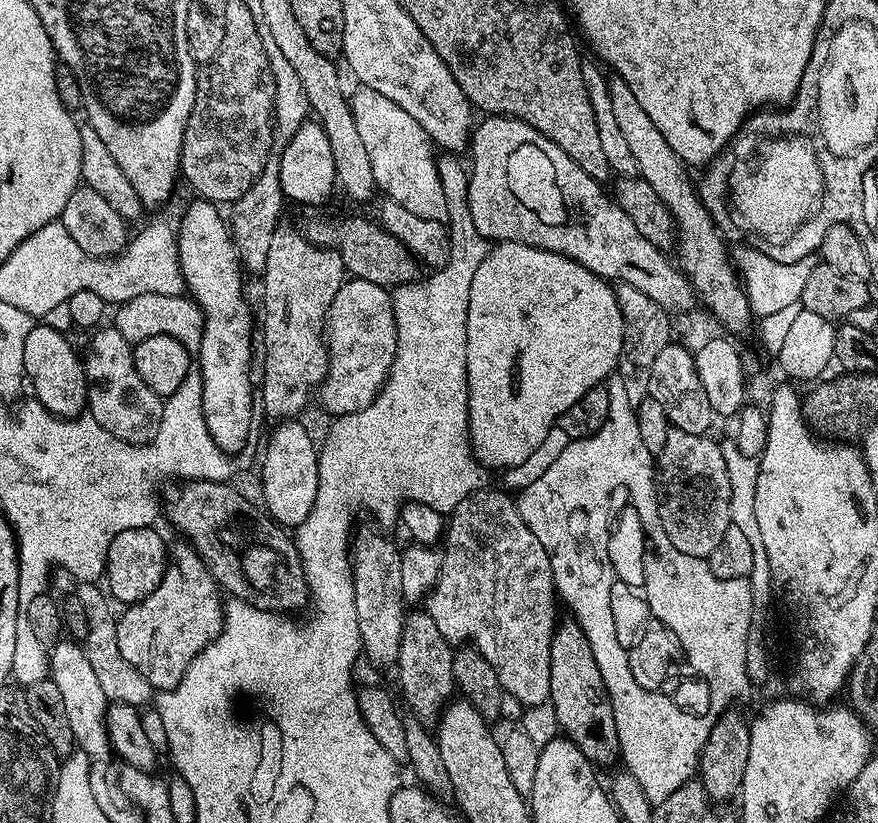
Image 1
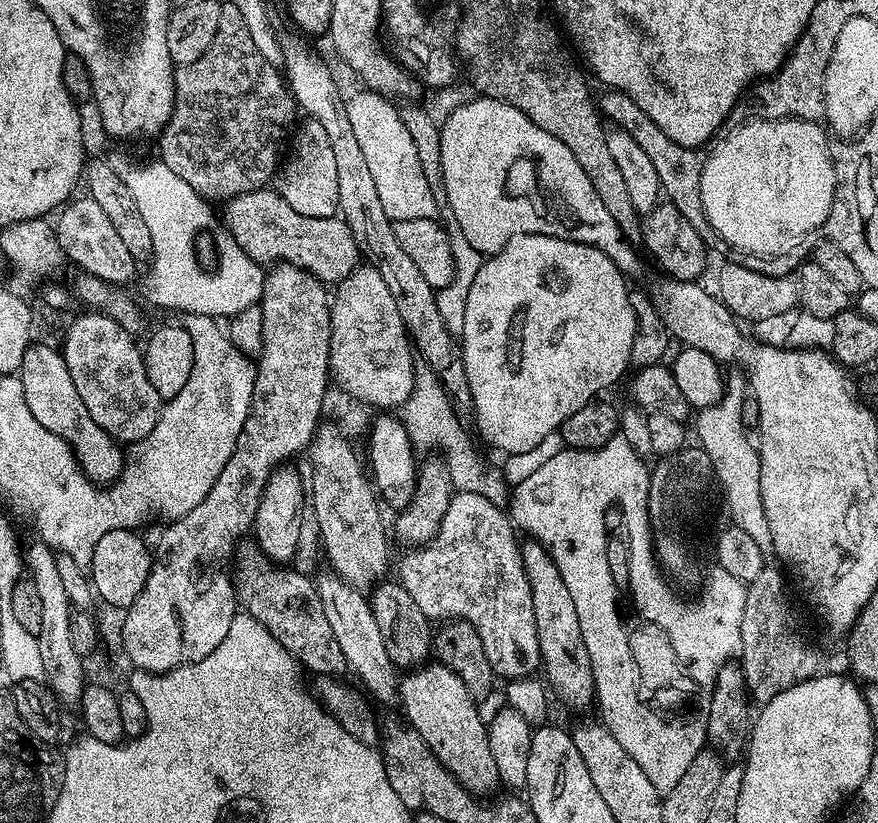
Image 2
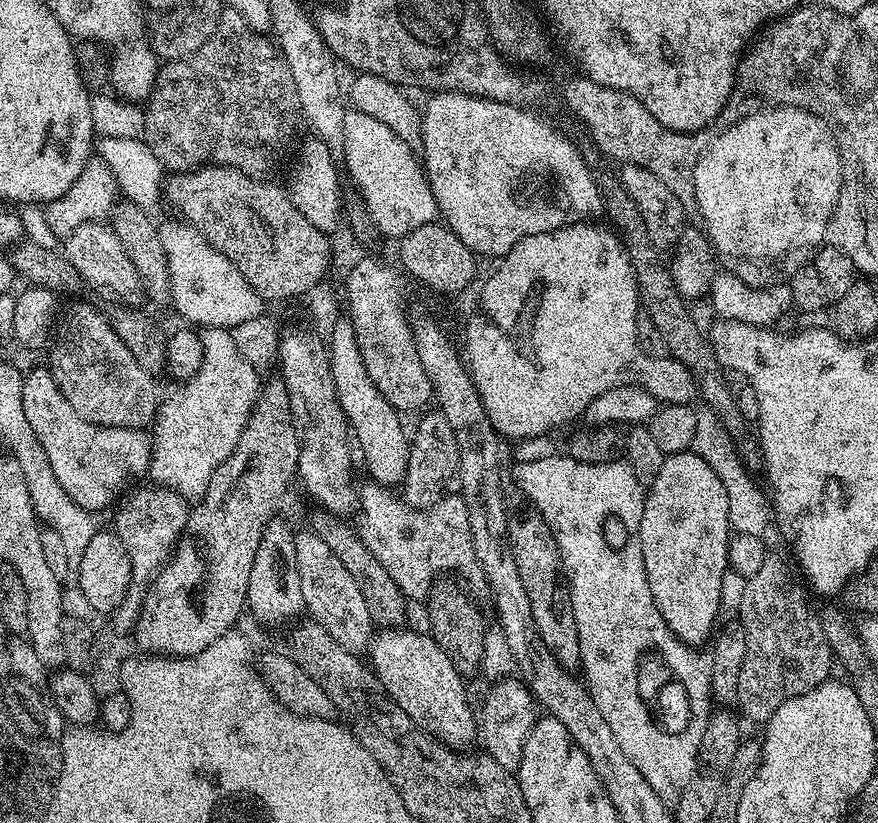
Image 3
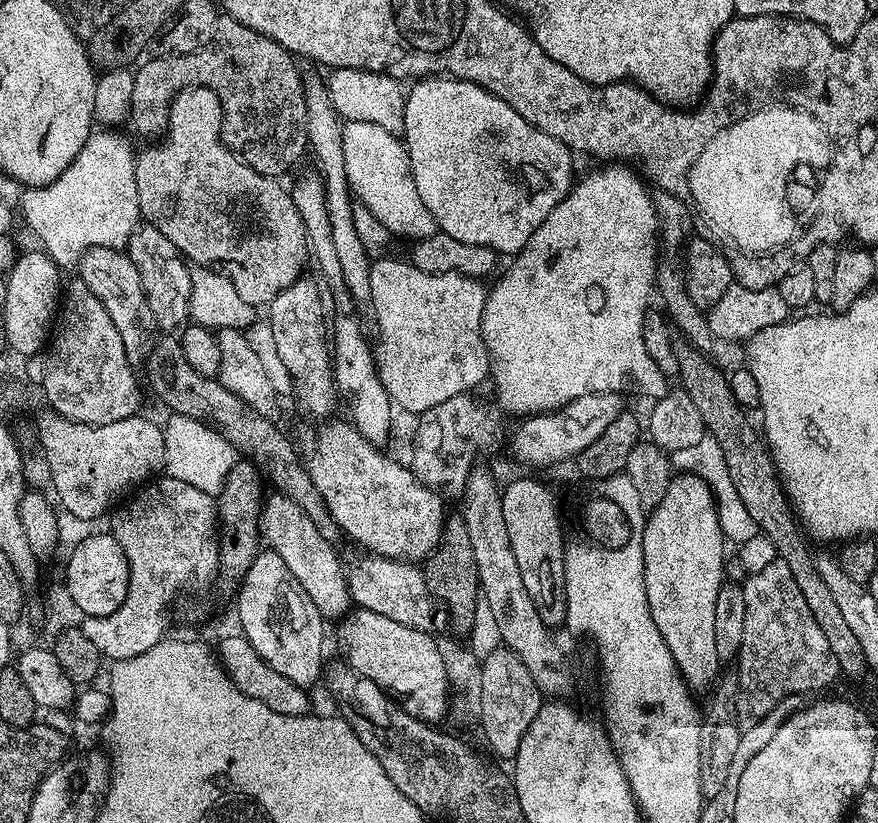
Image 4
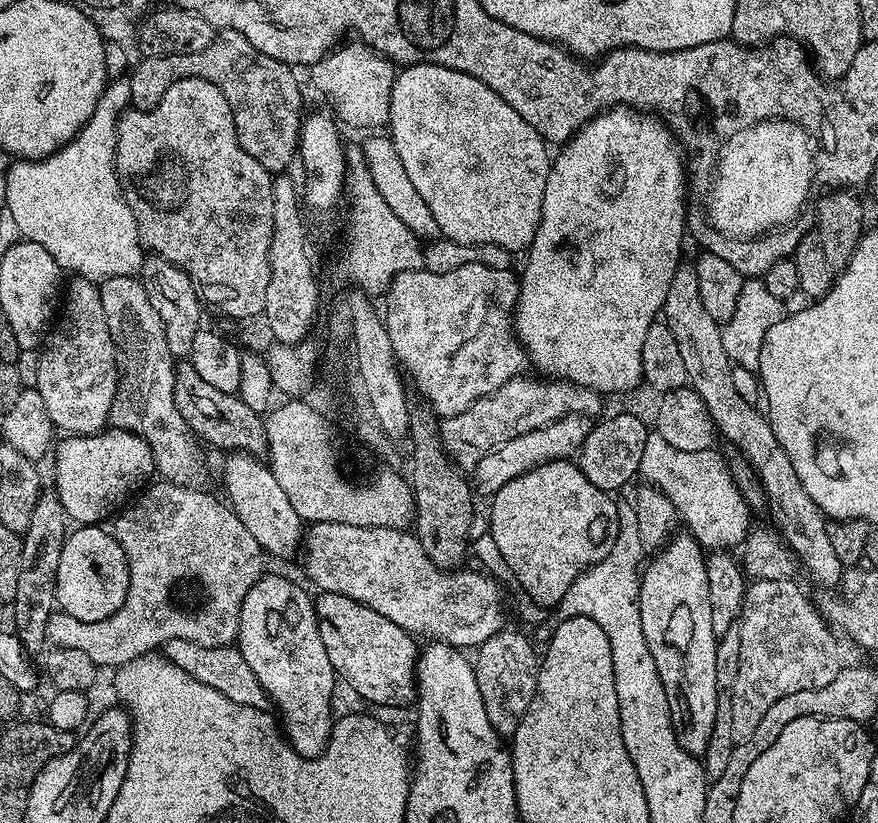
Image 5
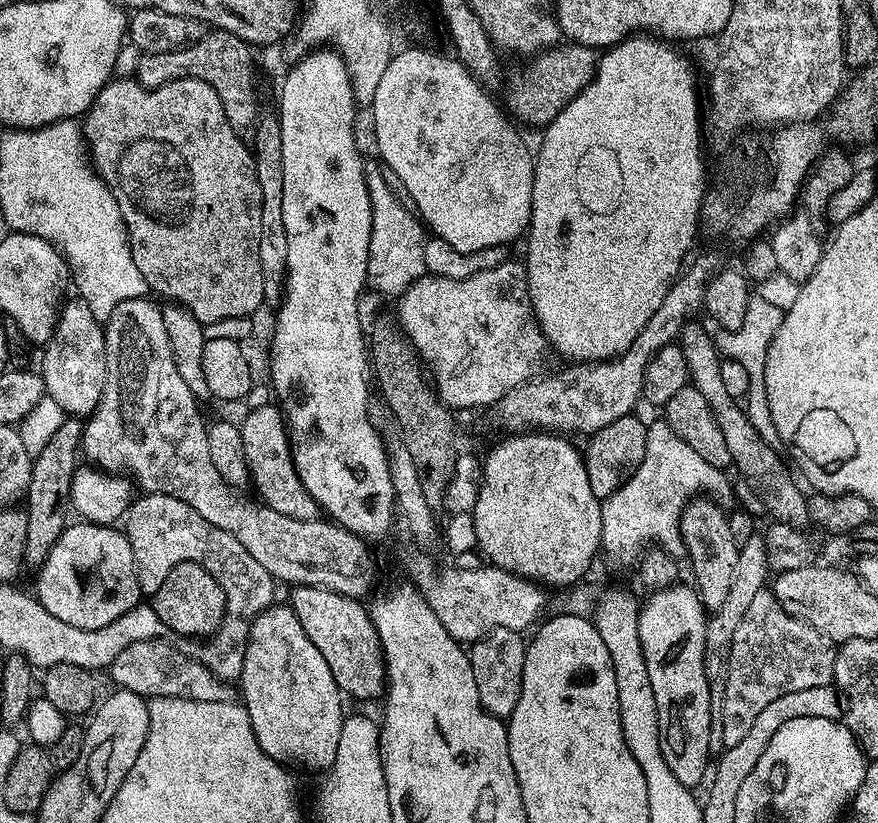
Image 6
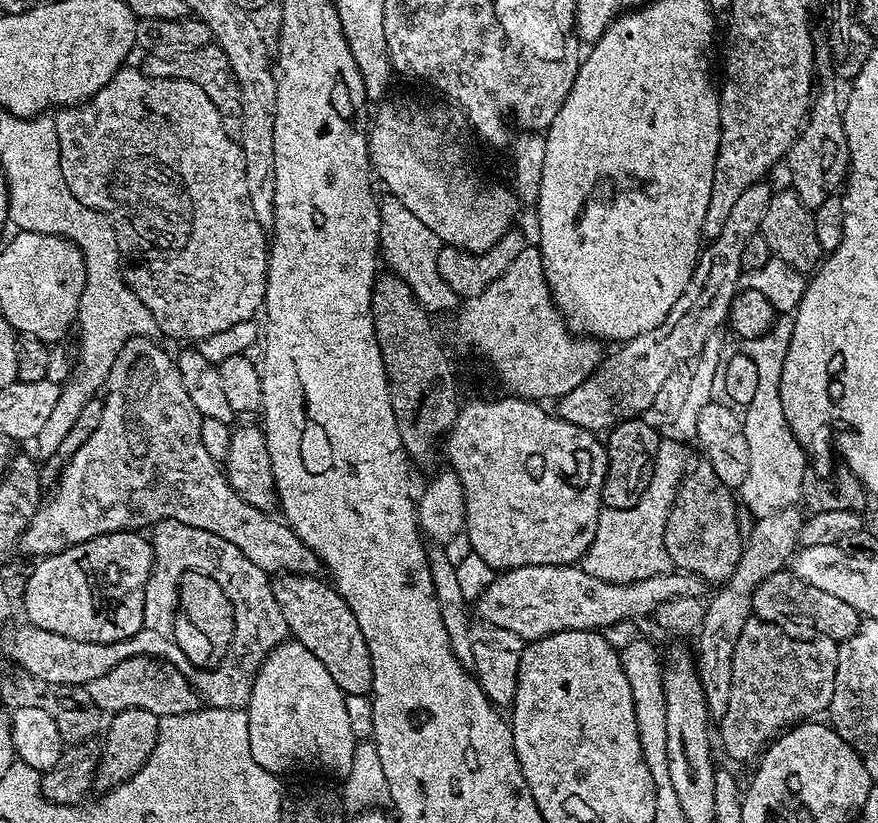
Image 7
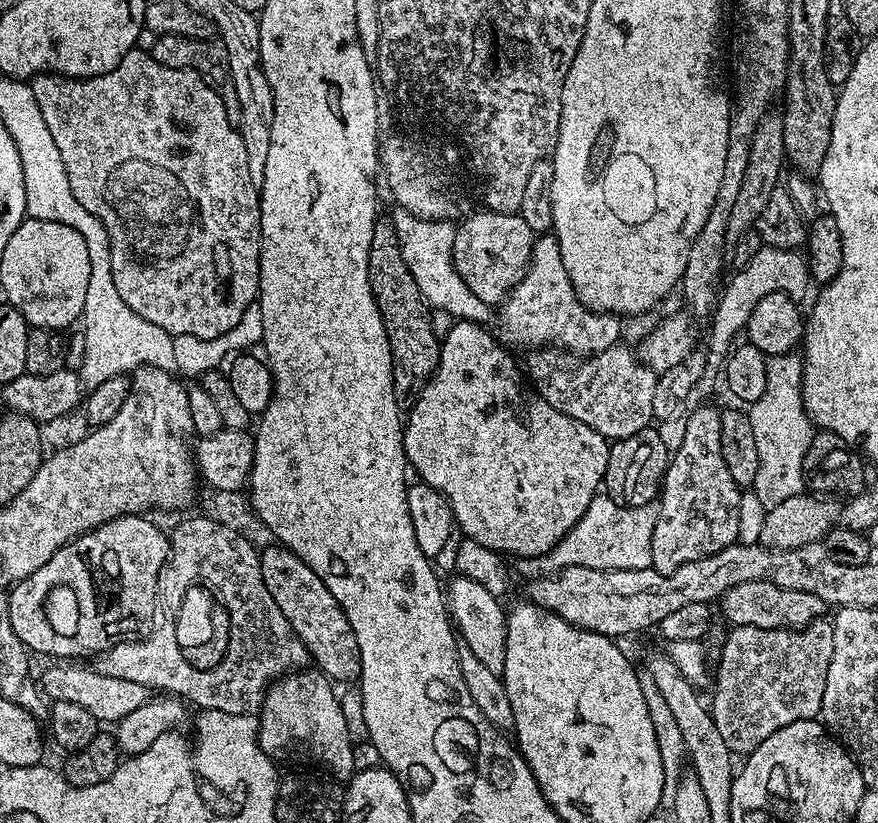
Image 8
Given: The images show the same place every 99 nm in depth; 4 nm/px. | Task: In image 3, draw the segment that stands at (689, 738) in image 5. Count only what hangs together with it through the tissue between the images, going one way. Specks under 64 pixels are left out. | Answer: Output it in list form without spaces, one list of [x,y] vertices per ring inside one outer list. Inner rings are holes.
[[[691,450],[687,452],[667,453],[662,462],[662,470],[658,470],[654,482],[647,485],[644,494],[642,522],[640,523],[638,535],[640,538],[640,545],[642,546],[642,558],[646,566],[646,578],[650,582],[650,594],[654,594],[654,602],[658,606],[658,610],[662,614],[662,618],[666,622],[668,629],[670,629],[684,644],[704,646],[700,644],[707,642],[708,635],[710,635],[709,640],[713,635],[712,627],[716,624],[716,615],[722,612],[722,582],[724,581],[724,575],[730,570],[728,567],[728,541],[731,532],[730,502],[726,498],[726,486],[722,486],[722,478],[718,478],[718,474],[714,474],[710,462],[706,462],[706,458],[702,458],[698,453]]]

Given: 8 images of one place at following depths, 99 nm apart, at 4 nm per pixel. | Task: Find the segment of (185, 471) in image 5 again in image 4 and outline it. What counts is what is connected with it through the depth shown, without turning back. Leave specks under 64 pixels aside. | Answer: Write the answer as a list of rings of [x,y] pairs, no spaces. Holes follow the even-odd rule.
[[[91,248],[78,265],[79,279],[94,290],[94,298],[106,306],[106,314],[118,326],[118,334],[122,334],[122,342],[126,346],[128,359],[133,362],[143,361],[150,353],[154,343],[154,336],[144,329],[152,324],[150,306],[146,302],[146,294],[142,290],[142,278],[138,278],[138,270],[134,262],[120,250],[115,248]]]

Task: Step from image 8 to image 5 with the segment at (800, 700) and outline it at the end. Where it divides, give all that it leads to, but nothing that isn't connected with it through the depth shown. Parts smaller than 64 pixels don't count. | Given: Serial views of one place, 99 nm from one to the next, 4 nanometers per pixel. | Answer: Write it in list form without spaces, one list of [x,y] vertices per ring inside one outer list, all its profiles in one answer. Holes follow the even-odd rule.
[[[795,579],[752,580],[744,589],[744,606],[738,617],[740,661],[738,678],[734,678],[732,687],[730,714],[733,745],[746,742],[746,738],[754,734],[762,714],[766,714],[766,710],[770,710],[770,706],[774,706],[778,698],[786,698],[786,694],[795,694],[798,690],[814,690],[818,686],[826,686],[833,678],[838,678],[840,673],[842,661],[840,661],[840,648],[836,645],[837,633],[829,627],[821,613],[821,617],[816,613],[815,606],[808,601],[807,594],[796,583]]]

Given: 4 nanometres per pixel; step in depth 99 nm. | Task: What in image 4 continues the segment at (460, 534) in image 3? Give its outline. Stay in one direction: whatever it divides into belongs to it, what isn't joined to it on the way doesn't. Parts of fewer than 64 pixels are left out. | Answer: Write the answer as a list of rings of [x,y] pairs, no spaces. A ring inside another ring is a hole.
[[[344,422],[328,424],[321,432],[306,433],[302,459],[318,494],[322,494],[325,506],[345,537],[349,536],[354,543],[361,544],[363,551],[373,556],[409,562],[427,561],[444,534],[445,497],[425,486],[407,463],[399,464],[382,452],[377,445],[366,442],[366,438],[362,438],[360,431],[351,423]]]

